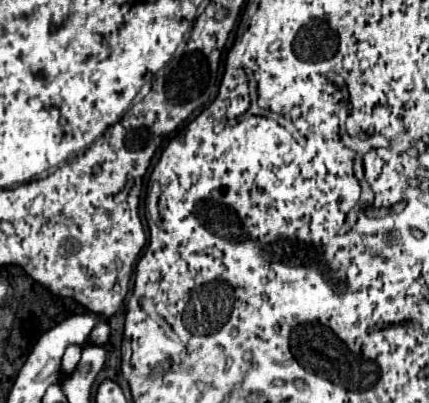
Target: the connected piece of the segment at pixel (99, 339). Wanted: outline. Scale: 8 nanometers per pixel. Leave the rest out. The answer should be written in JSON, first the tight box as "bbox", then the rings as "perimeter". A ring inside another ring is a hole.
{"bbox":[91,323,107,346],"perimeter":[[[99,323],[99,325],[93,329],[91,339],[94,345],[105,346],[107,343],[107,323]]]}

